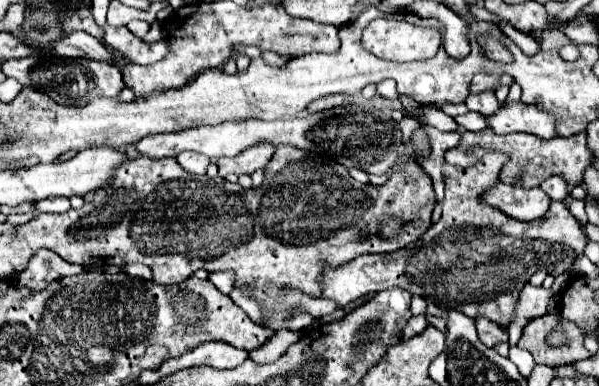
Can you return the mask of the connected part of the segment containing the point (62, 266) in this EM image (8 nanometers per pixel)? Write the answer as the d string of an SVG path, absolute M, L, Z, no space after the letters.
M39 249L27 263L27 267L19 273L17 283L21 287L29 287L29 289L45 289L51 281L67 277L67 275L77 275L81 273L83 267L79 265L71 265L67 261L63 261L59 255L55 255L53 251L47 249Z

